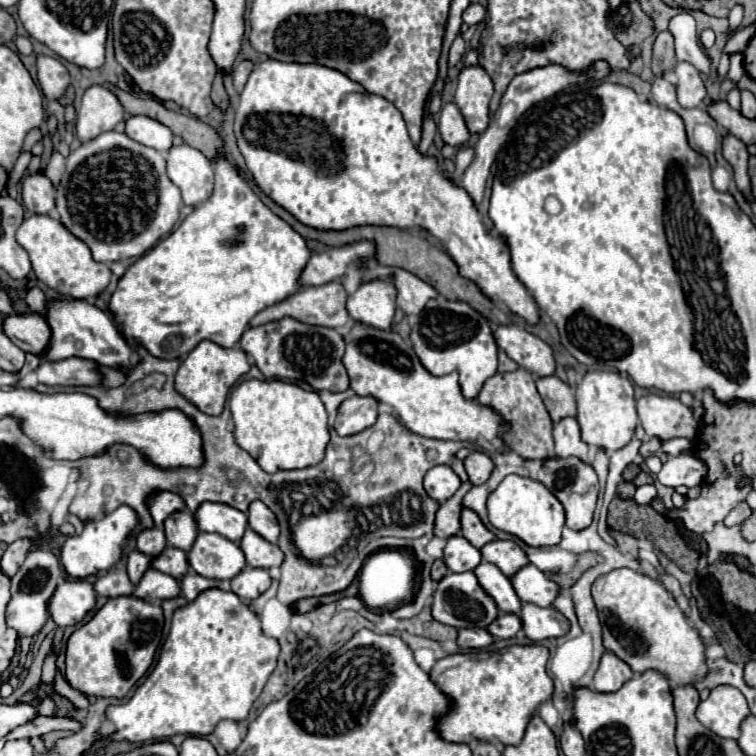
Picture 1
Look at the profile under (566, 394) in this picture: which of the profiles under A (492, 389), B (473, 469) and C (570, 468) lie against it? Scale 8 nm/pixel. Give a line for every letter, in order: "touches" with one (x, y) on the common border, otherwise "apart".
A: touches (542, 400)
B: apart
C: apart

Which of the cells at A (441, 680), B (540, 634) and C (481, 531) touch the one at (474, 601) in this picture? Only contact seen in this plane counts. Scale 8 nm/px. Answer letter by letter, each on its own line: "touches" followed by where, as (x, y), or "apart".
A: apart
B: apart
C: apart

